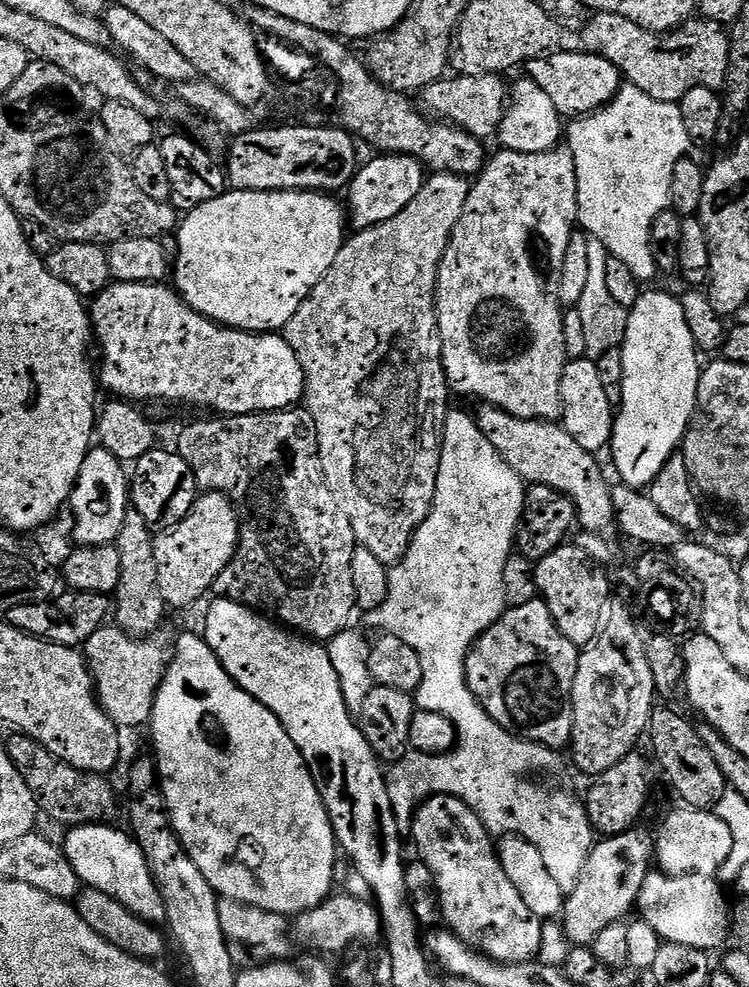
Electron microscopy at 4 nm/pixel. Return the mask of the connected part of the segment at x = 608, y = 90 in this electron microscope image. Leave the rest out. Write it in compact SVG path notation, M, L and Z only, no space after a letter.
M549 52L526 65L527 75L554 102L564 118L583 118L599 112L620 93L622 77L620 71L601 56L593 52Z

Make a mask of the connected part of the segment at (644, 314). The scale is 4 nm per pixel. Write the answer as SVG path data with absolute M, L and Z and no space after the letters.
M641 291L638 302L628 314L626 338L620 348L622 354L622 398L615 413L616 425L612 428L610 453L616 463L619 483L629 488L647 490L658 478L662 466L670 457L677 455L688 426L692 423L696 410L698 382L702 371L701 353L694 342L694 334L690 334L690 326L686 326L686 314L682 311L680 296L671 296L668 292Z

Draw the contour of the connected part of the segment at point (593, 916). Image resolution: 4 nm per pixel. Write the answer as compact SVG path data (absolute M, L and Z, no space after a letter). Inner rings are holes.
M634 827L621 836L610 836L593 843L586 866L582 866L582 874L578 874L578 882L574 890L567 893L564 902L562 921L569 945L591 946L606 926L621 923L624 915L637 907L644 880L654 864L653 837L640 831L639 827Z

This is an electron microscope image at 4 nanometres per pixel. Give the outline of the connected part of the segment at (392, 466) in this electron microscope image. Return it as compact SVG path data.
M429 175L402 214L349 235L334 266L282 330L304 371L304 400L316 423L326 486L350 522L357 545L389 566L399 564L406 554L412 536L430 514L436 493L444 420L450 411L442 342L436 329L436 279L448 240L462 218L469 187L462 176Z

